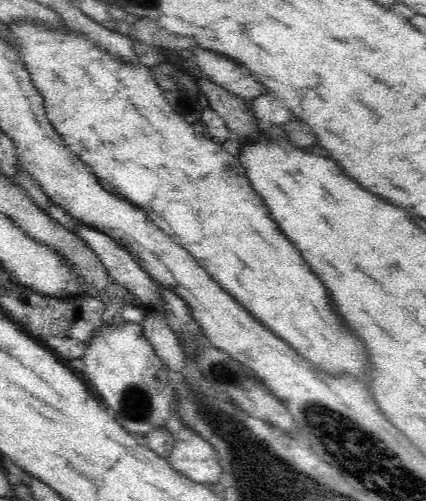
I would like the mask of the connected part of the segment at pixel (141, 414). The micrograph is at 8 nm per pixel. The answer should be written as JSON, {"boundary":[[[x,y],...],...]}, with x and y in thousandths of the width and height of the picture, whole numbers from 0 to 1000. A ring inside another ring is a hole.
{"boundary":[[[275,633],[268,641],[244,643],[223,673],[214,673],[190,715],[202,727],[195,752],[209,758],[223,780],[232,780],[244,806],[298,862],[333,876],[366,852],[392,848],[408,774],[399,760],[366,760],[364,749],[392,747],[397,737],[336,669],[329,645],[286,641]]]}

